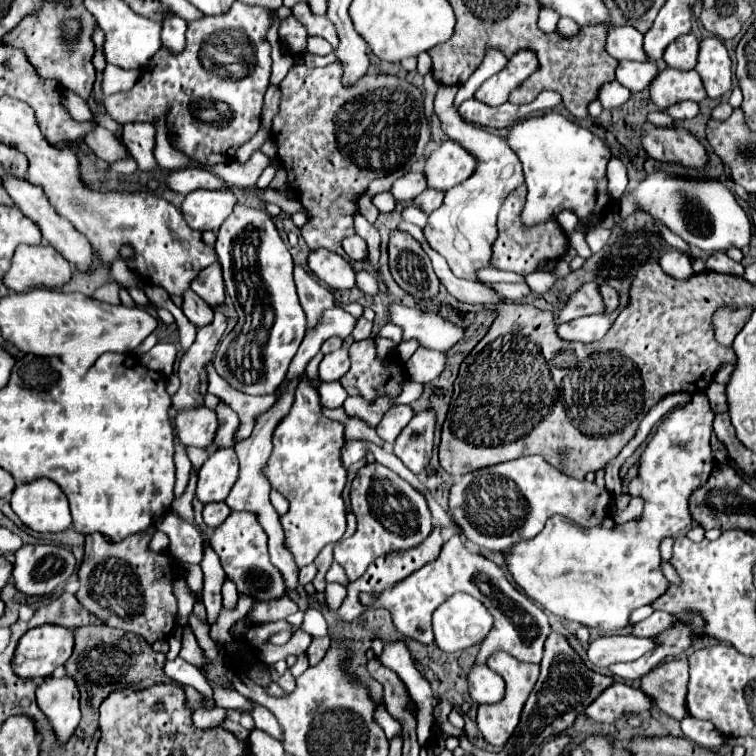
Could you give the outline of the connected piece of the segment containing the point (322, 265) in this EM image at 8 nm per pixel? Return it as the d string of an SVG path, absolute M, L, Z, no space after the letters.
M319 248L309 254L309 270L327 286L337 290L349 290L355 286L355 270L351 262L341 258L339 254Z

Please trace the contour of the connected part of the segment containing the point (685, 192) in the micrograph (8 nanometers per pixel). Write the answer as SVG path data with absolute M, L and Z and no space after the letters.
M651 172L629 196L621 198L621 214L643 210L661 220L687 244L705 252L745 248L753 236L753 226L735 196L719 182L685 182L665 172Z

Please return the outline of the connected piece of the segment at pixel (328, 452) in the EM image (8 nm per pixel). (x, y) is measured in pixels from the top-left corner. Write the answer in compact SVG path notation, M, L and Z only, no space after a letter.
M307 374L295 388L295 402L289 414L273 432L273 452L263 468L271 488L289 500L289 512L283 514L281 526L285 532L285 548L293 554L299 568L311 564L317 554L345 534L345 502L341 492L347 482L347 470L341 464L341 446L345 444L341 422L329 420L323 414L319 392Z

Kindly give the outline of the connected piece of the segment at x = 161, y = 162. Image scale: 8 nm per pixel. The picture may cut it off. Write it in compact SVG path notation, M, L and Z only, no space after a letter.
M165 116L157 119L155 123L156 142L153 148L153 156L157 160L157 164L163 171L174 172L187 166L195 166L195 162L187 162L187 158L183 158L183 154L175 152L171 148L171 144L167 142L167 129L165 124Z

